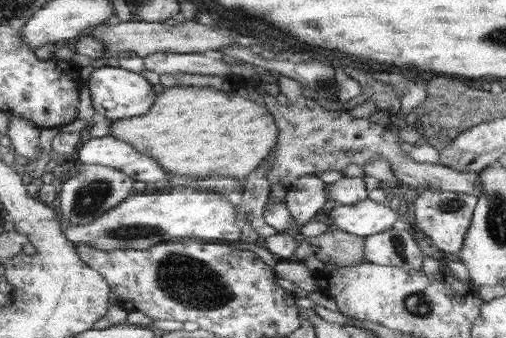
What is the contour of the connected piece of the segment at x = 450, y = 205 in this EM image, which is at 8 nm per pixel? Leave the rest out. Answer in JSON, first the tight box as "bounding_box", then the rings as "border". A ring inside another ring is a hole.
{"bounding_box":[414,188,479,256],"border":[[[425,188],[418,191],[418,197],[414,201],[415,222],[445,256],[459,255],[464,247],[465,238],[471,227],[472,217],[478,203],[479,198],[472,193]]]}

